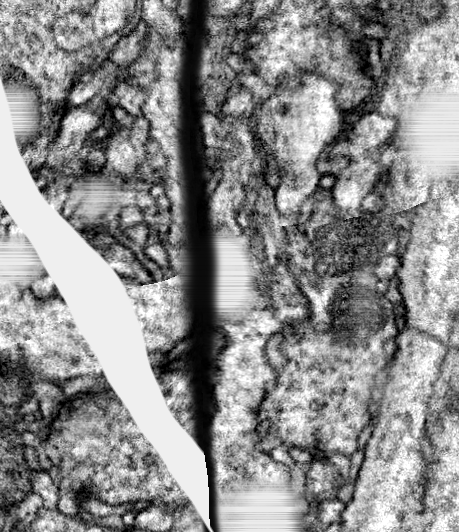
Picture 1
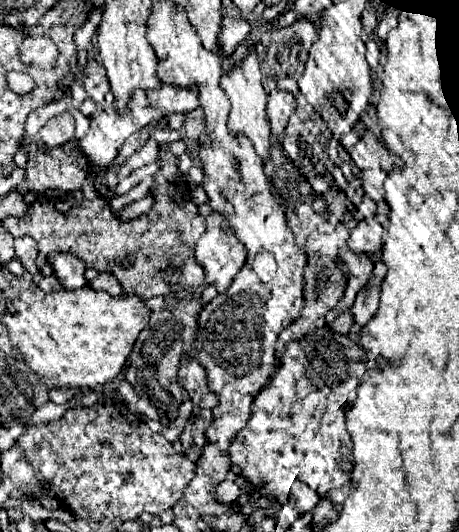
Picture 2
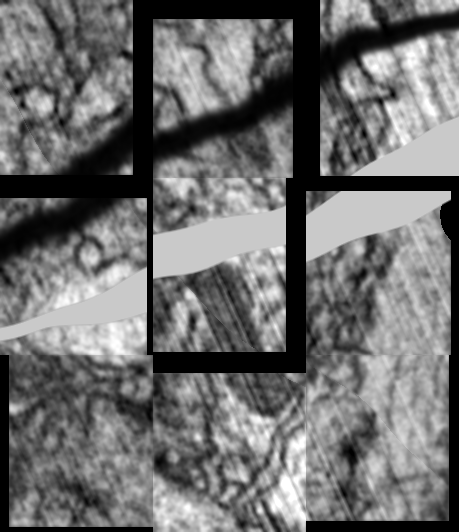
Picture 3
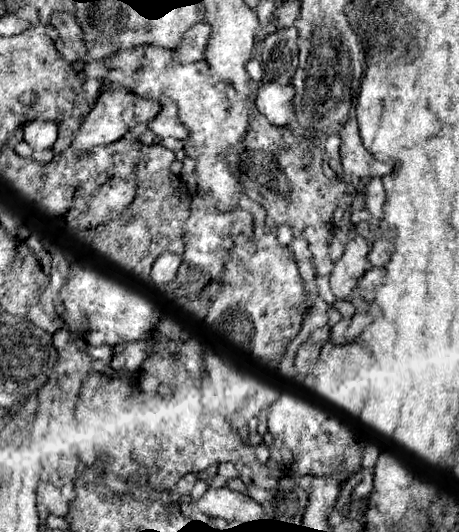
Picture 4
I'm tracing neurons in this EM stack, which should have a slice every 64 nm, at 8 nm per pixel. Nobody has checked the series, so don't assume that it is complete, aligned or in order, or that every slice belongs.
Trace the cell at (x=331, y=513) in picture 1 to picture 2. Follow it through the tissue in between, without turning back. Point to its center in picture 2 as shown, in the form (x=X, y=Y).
(x=324, y=512)

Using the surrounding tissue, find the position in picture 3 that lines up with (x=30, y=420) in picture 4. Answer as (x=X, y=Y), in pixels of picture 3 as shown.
(x=40, y=433)

